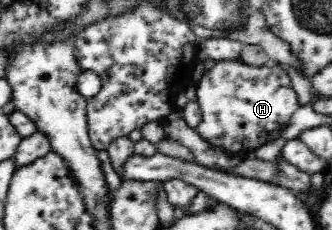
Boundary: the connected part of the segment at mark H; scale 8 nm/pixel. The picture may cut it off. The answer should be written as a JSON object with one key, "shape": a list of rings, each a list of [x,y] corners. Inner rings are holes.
{"shape":[[[244,61],[216,62],[211,70],[206,71],[196,86],[197,103],[202,109],[202,123],[198,135],[206,140],[216,151],[226,151],[244,155],[268,142],[268,136],[281,129],[299,109],[296,92],[292,89],[291,77],[280,65],[248,65]]]}

